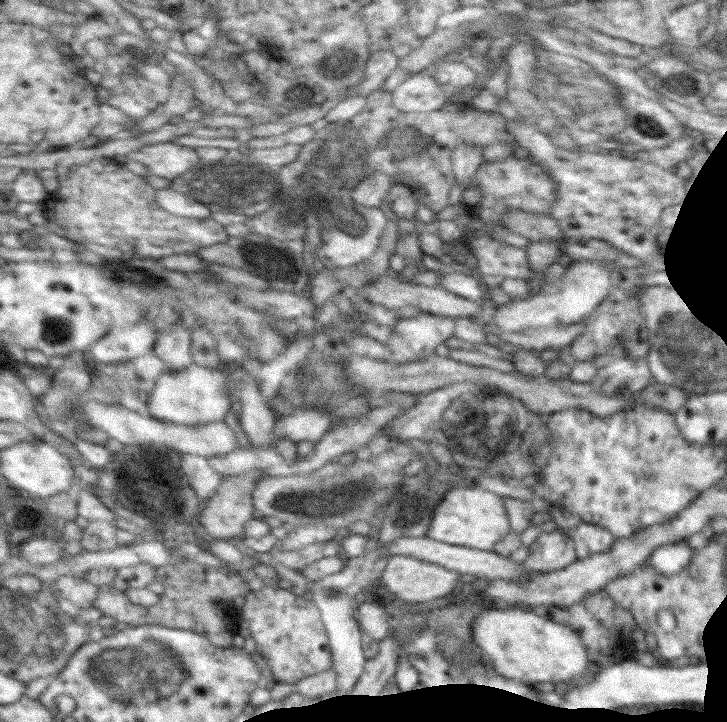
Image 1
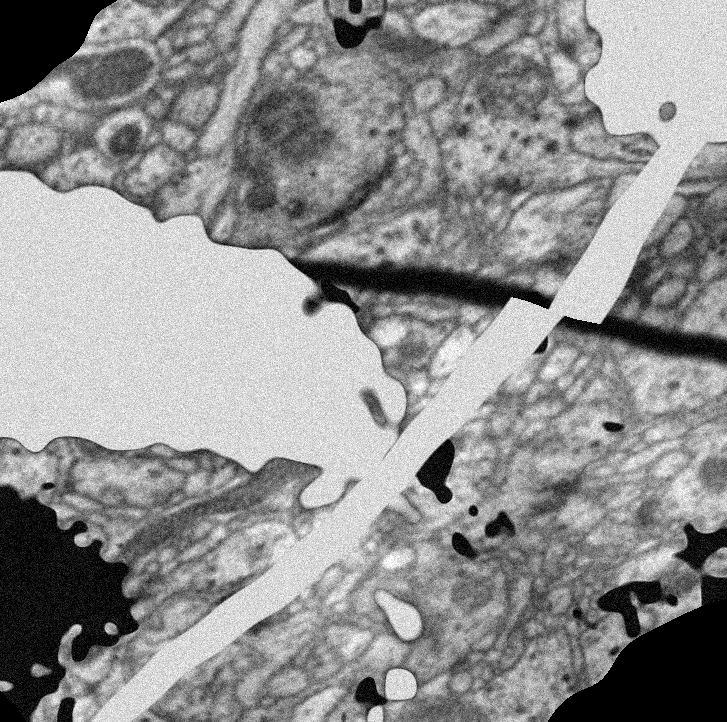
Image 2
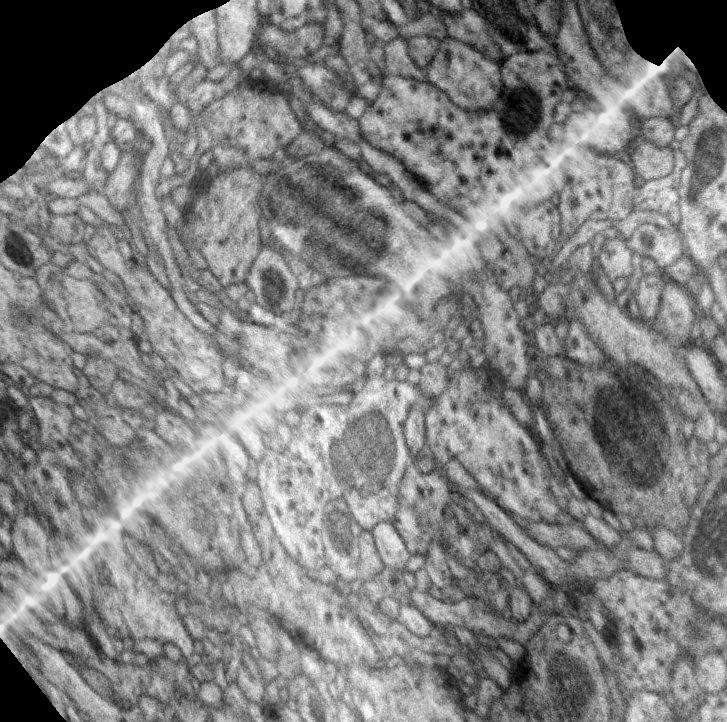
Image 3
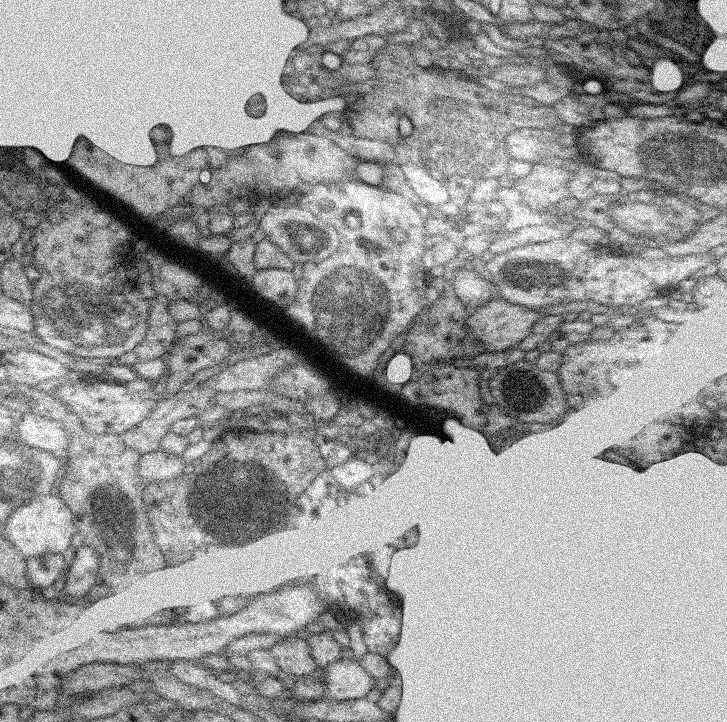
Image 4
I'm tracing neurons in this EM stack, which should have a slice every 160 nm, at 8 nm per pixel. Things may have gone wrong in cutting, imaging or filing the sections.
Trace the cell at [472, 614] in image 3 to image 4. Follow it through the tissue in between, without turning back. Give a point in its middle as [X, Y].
[158, 346]

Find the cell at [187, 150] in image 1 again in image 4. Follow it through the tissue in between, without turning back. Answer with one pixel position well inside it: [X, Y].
[280, 286]

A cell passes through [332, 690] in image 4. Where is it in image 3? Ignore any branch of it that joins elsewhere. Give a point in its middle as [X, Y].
[664, 245]

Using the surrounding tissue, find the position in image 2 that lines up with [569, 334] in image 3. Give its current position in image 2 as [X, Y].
[216, 218]

